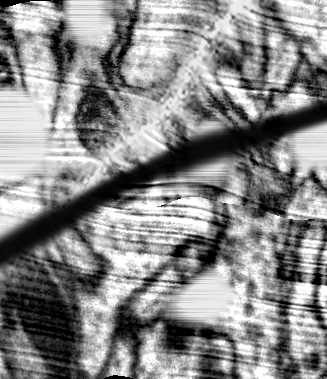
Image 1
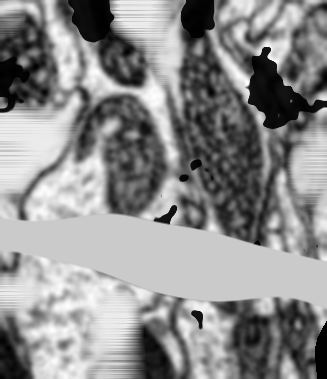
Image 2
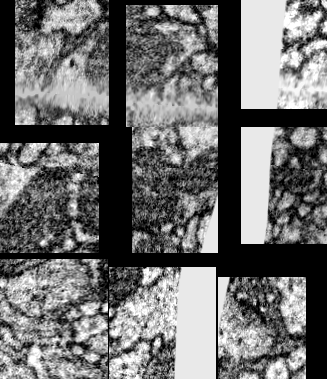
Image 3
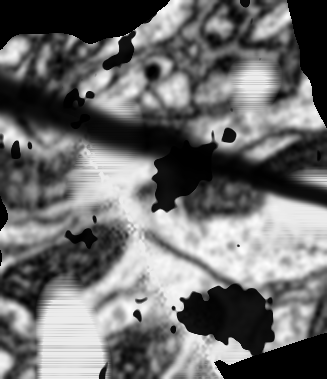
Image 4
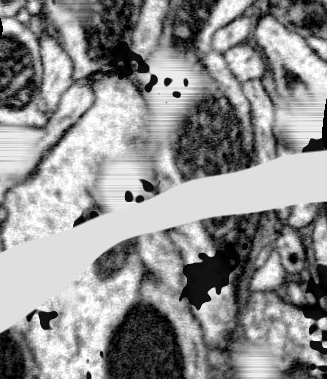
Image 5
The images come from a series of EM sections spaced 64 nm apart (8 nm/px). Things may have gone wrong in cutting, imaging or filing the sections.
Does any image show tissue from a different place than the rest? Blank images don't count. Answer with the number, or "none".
3

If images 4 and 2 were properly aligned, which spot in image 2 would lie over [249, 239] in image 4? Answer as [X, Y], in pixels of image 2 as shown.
[77, 210]

